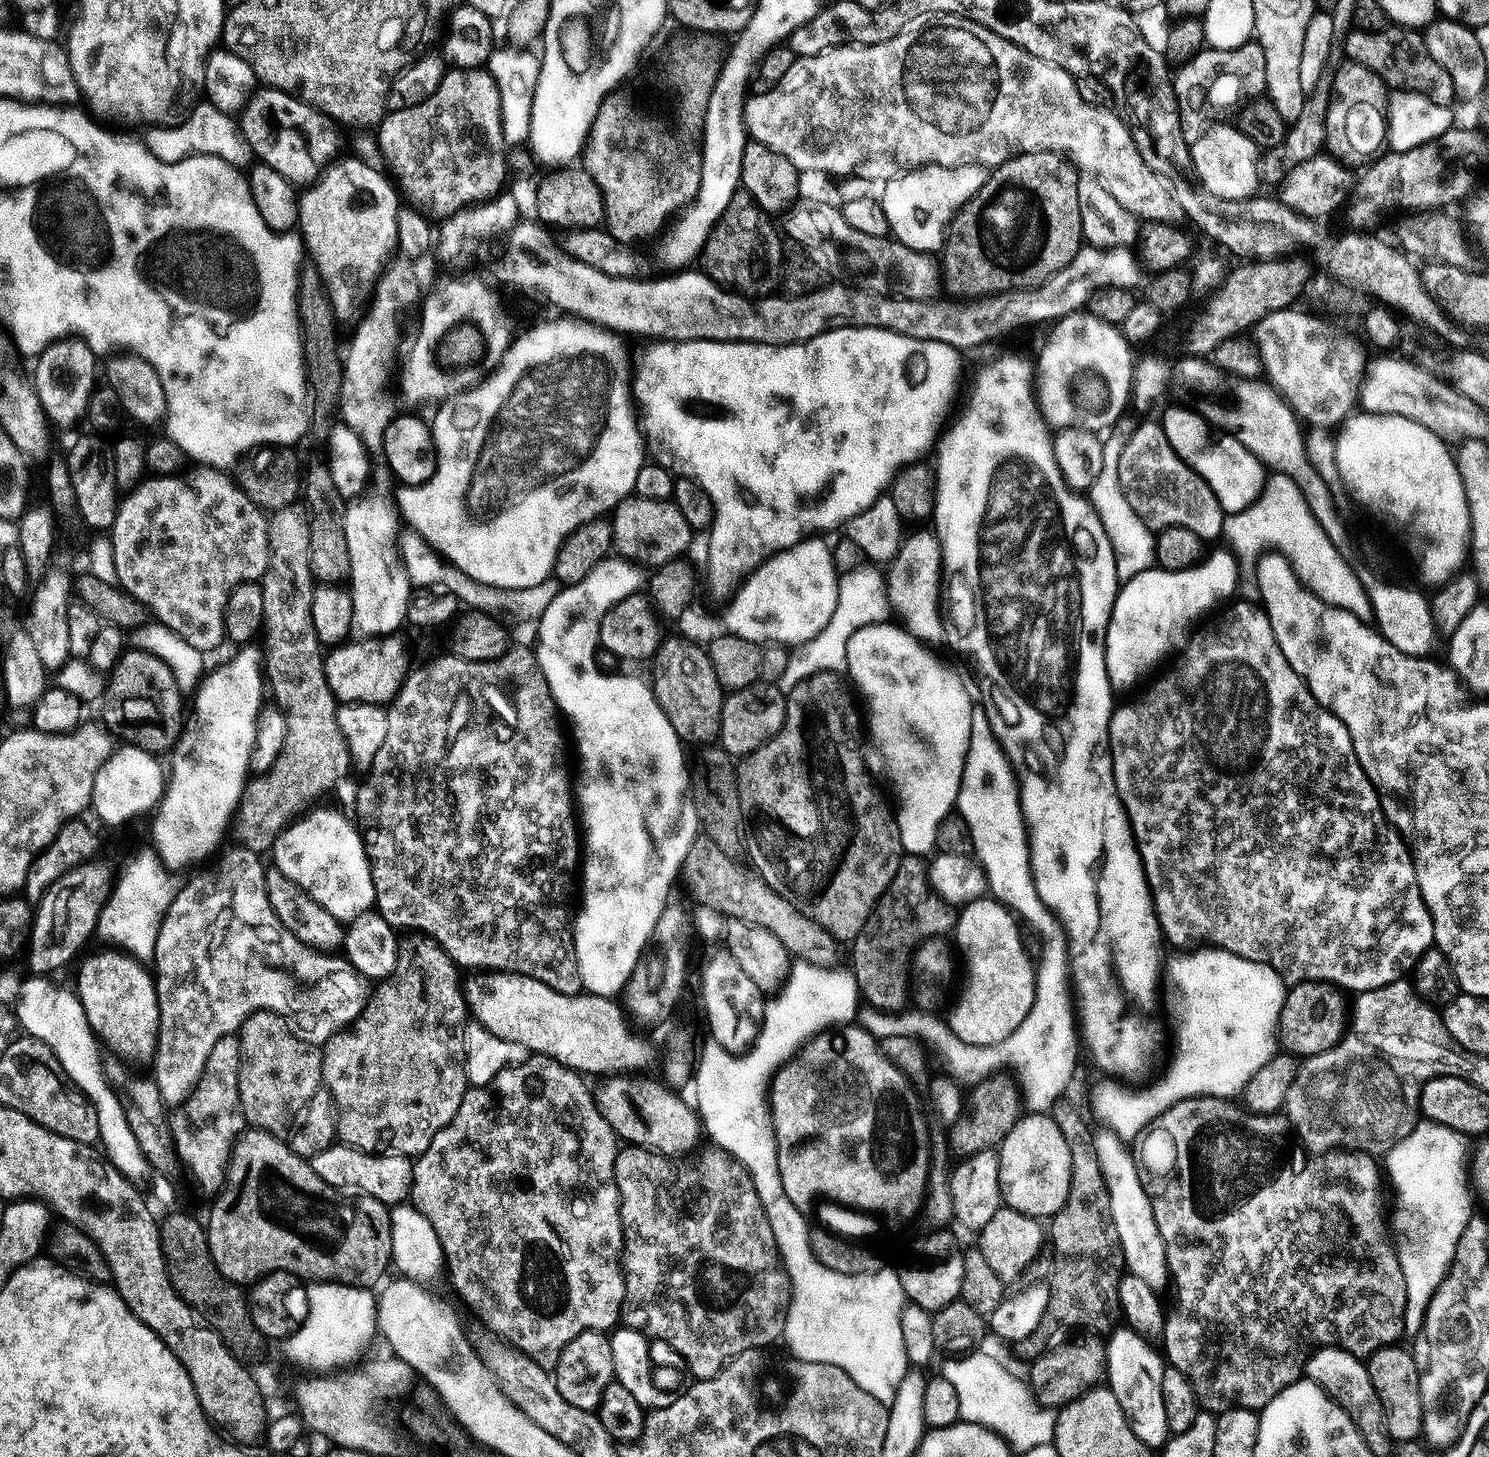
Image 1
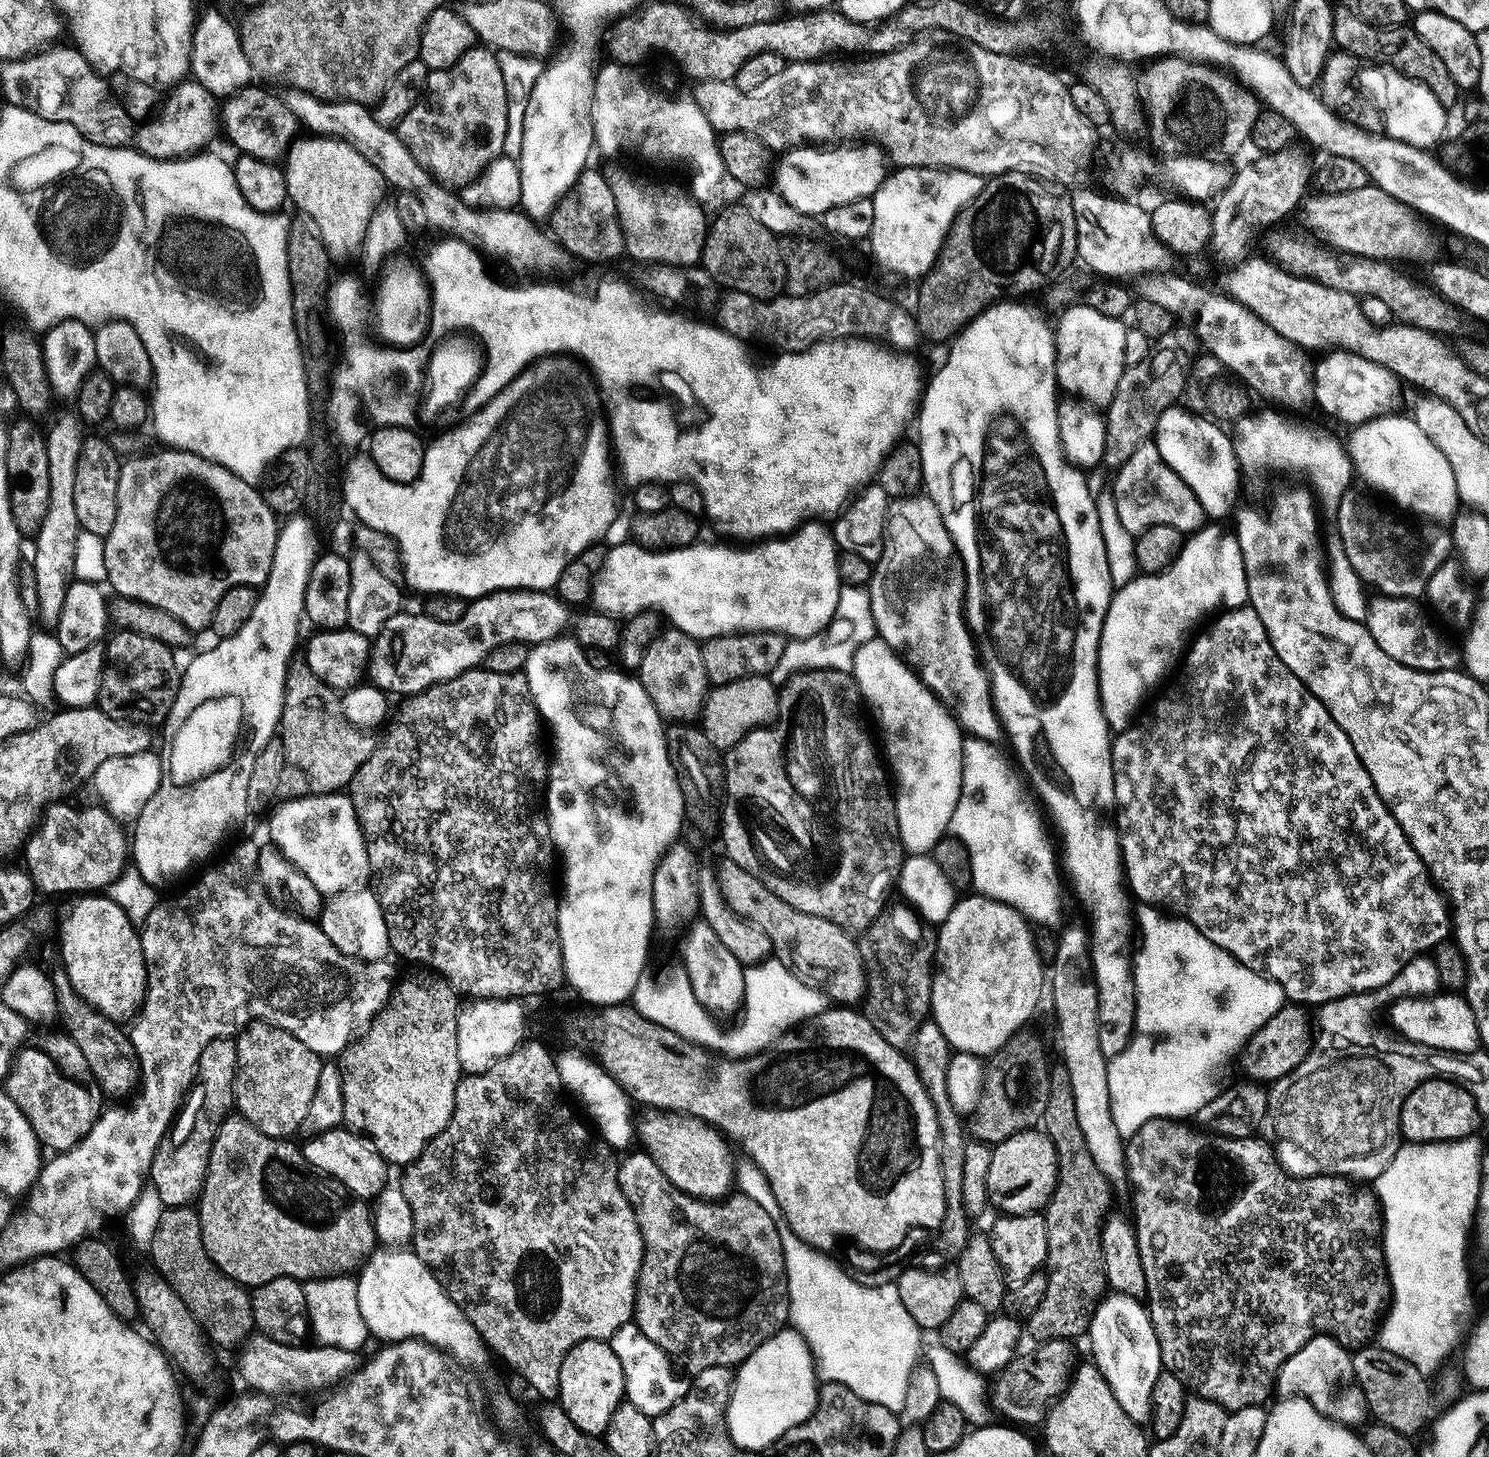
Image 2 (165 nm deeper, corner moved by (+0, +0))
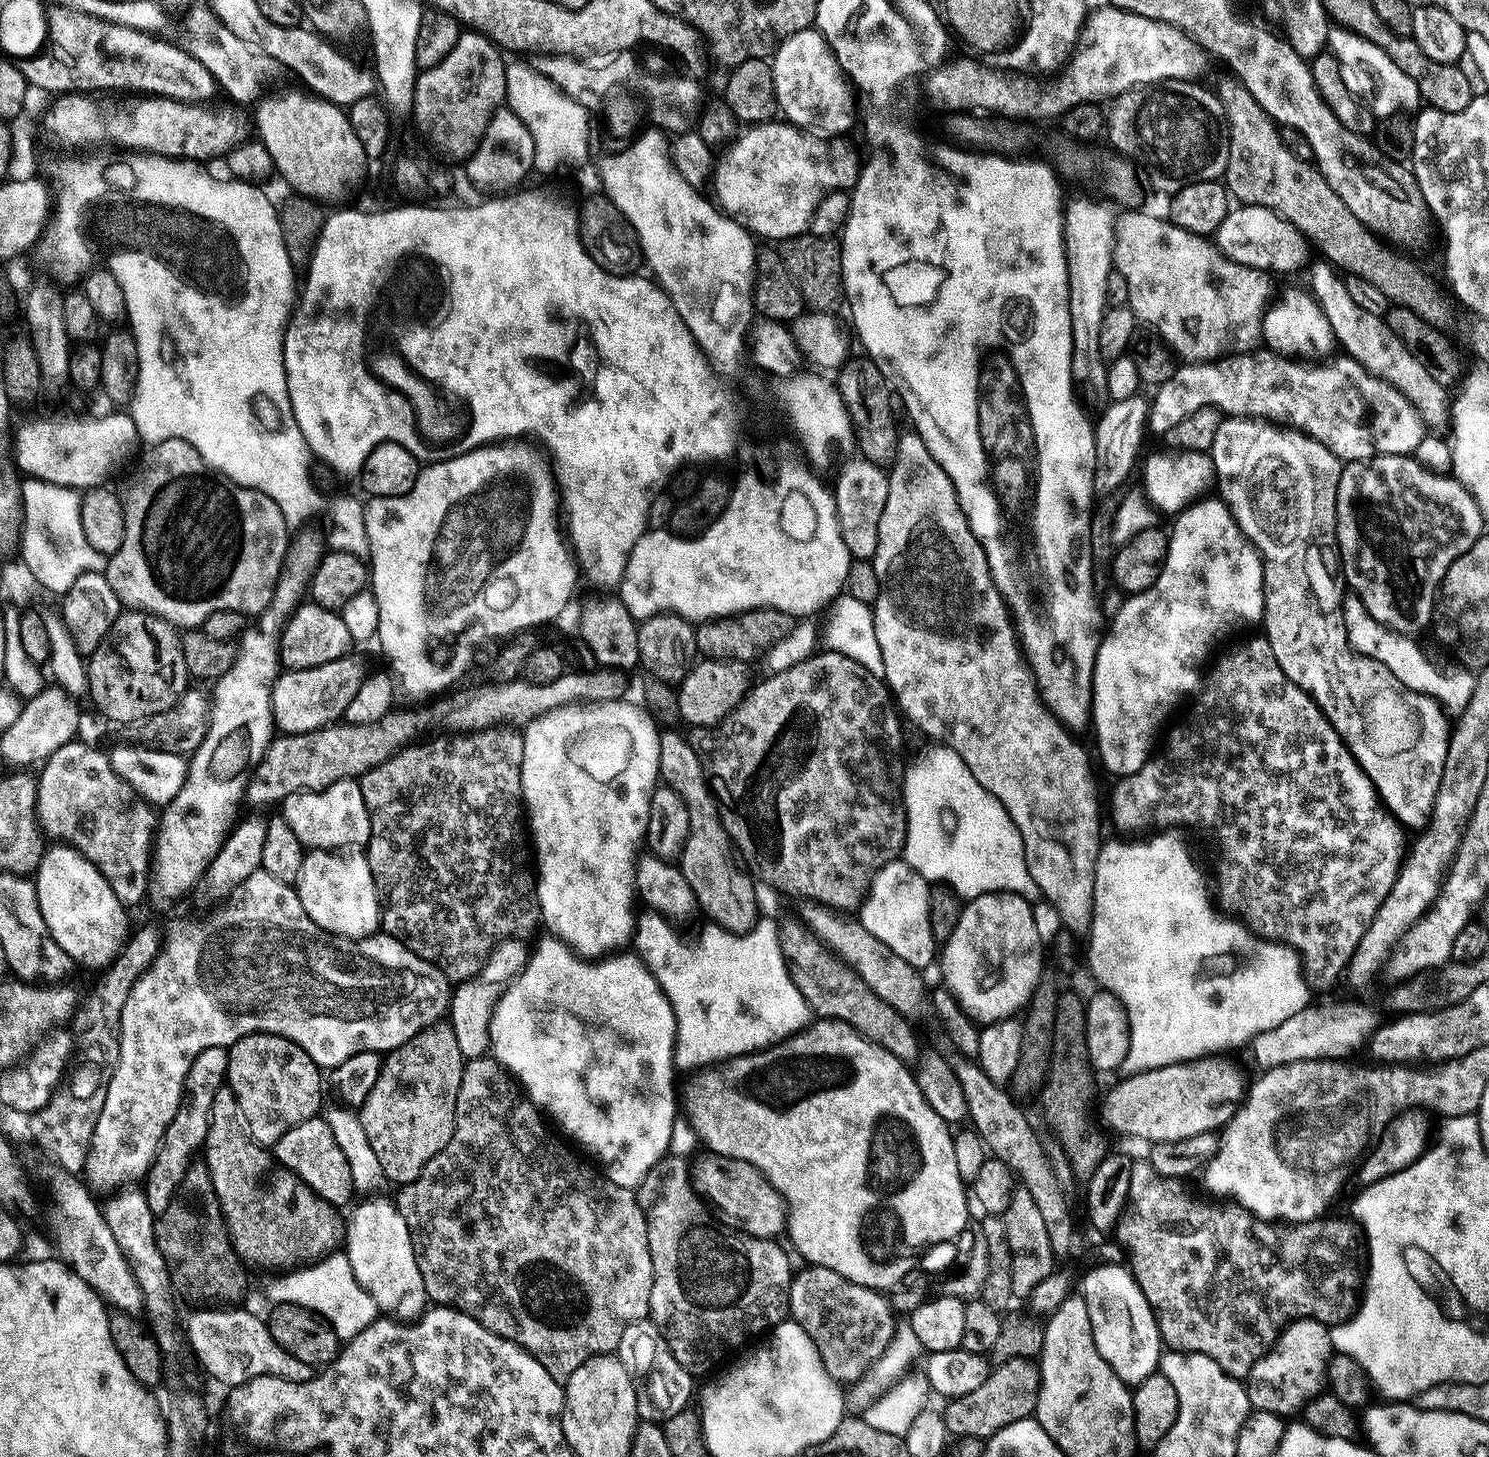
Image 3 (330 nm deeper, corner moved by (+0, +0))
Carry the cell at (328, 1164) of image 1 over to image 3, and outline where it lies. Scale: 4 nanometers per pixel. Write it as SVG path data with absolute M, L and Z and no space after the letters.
M313 1118L294 1126L294 1130L286 1130L286 1134L282 1134L282 1138L274 1146L274 1155L280 1163L309 1184L323 1200L343 1206L351 1196L354 1196L350 1162L346 1160L342 1146L338 1146L334 1130L330 1130L324 1119Z

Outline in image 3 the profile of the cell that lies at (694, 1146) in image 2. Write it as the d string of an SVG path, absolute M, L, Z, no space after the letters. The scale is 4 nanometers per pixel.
M705 1151L703 1155L697 1155L691 1161L690 1183L716 1219L721 1224L749 1232L751 1236L758 1236L763 1240L783 1237L786 1232L786 1205L775 1186L750 1162L717 1152Z

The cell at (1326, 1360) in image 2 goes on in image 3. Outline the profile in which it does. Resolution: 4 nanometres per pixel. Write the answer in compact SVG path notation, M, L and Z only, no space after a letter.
M1316 1320L1291 1321L1246 1377L1249 1405L1258 1412L1292 1418L1288 1416L1295 1412L1297 1415L1325 1391L1328 1383L1328 1362L1333 1355L1329 1325L1319 1324Z

